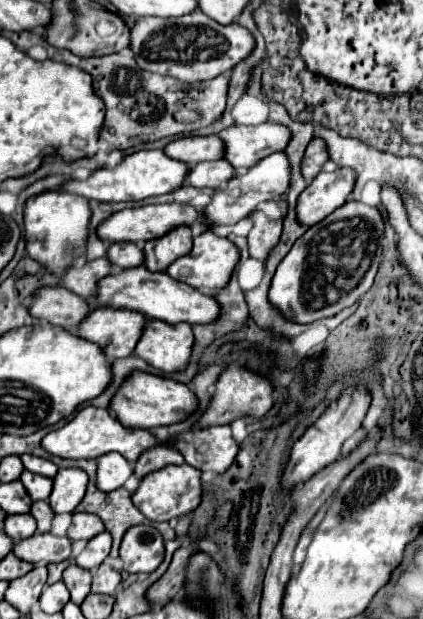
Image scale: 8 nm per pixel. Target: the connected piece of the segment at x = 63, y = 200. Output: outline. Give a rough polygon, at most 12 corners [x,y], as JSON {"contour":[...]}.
{"contour":[[26,199],[26,253],[60,275],[84,265],[88,201]]}

